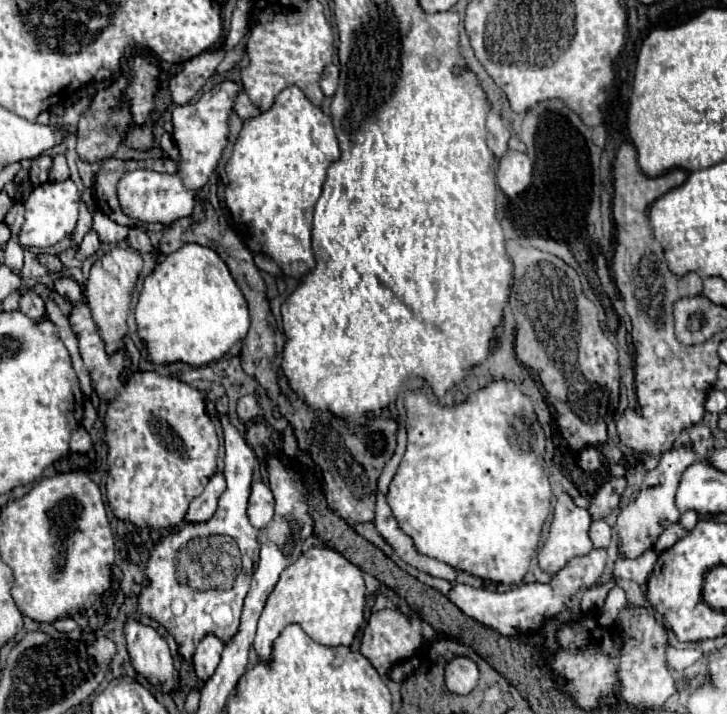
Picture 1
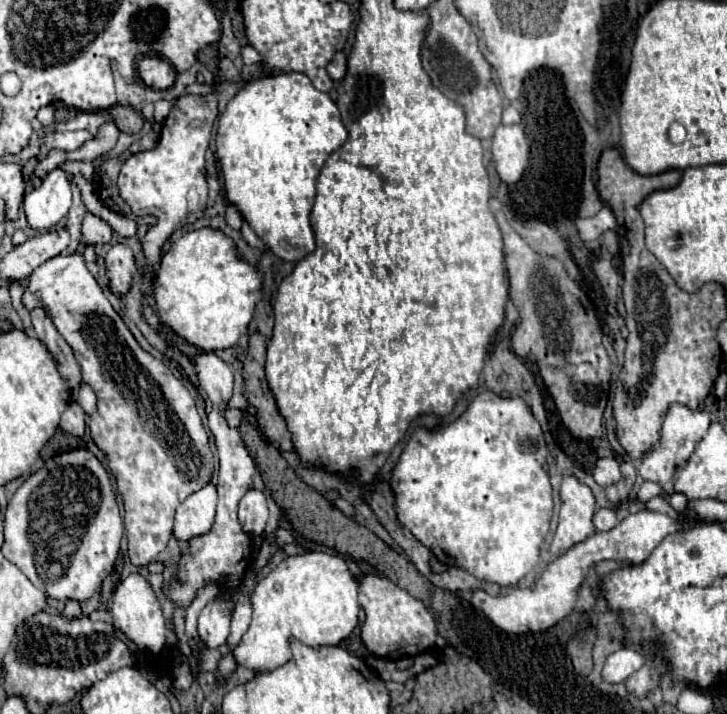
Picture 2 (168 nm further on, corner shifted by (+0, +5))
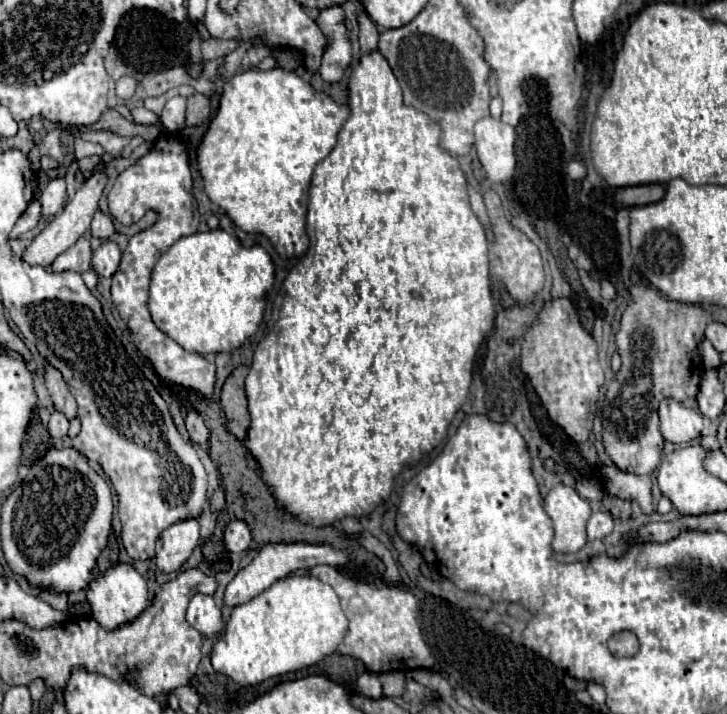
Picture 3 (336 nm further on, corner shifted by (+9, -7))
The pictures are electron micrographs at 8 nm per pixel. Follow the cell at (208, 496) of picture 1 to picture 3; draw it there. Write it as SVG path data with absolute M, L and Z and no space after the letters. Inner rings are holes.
M194 518L176 522L174 526L166 528L156 542L156 570L162 574L178 572L198 546L198 536L200 524Z

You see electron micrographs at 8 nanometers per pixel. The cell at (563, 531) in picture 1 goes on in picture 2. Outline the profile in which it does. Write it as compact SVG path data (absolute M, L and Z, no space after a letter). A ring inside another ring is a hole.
M565 476L561 482L561 510L559 526L551 542L551 554L561 556L571 546L583 542L595 534L591 522L595 512L595 498L591 490L573 476Z

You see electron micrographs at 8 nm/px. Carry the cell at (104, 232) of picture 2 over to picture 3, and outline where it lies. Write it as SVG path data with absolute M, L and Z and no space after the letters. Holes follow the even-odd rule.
M80 238L72 248L64 250L62 254L58 254L48 268L54 270L54 272L72 270L72 272L82 274L82 272L90 270L90 256L92 256L90 242L86 238Z

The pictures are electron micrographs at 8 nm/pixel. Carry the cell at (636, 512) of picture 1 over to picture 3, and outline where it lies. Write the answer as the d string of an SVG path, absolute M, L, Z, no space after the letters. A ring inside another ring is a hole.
M664 398L660 402L658 414L660 430L666 442L686 442L696 438L702 430L702 414L672 398Z

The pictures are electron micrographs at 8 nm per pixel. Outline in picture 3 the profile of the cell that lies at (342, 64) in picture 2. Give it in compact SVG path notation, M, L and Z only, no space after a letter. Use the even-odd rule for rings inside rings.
M340 4L322 8L316 16L316 22L326 38L326 48L320 66L320 76L326 82L340 82L352 62L352 44L344 18L346 14Z

